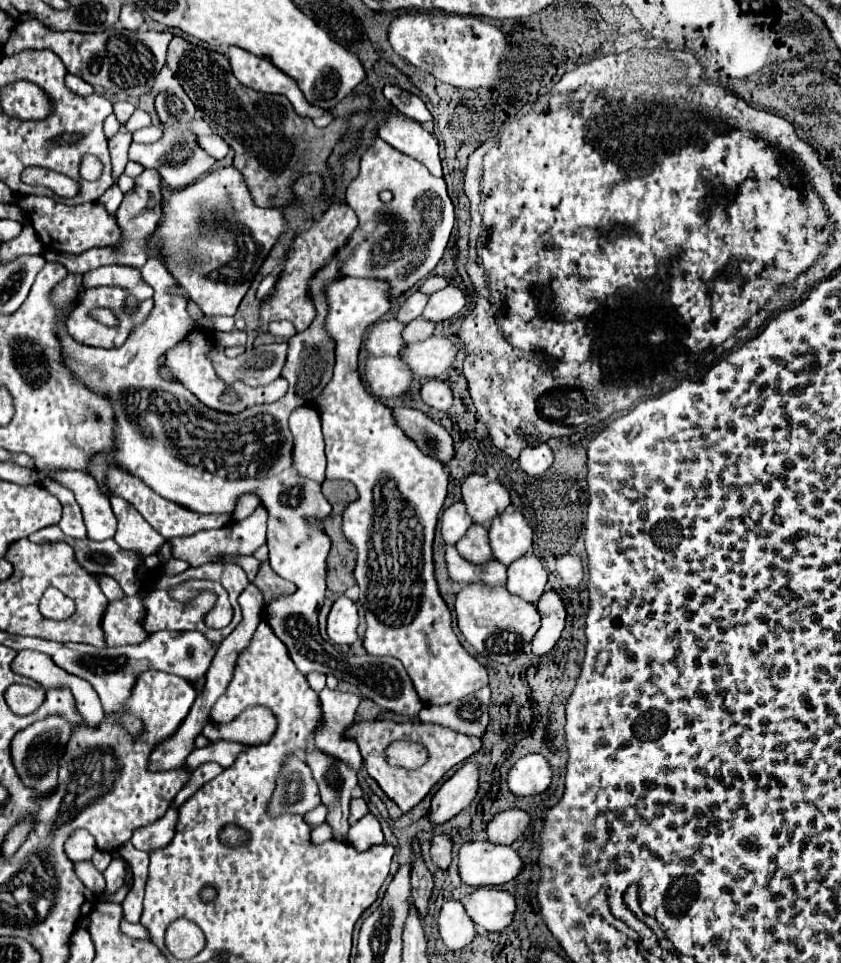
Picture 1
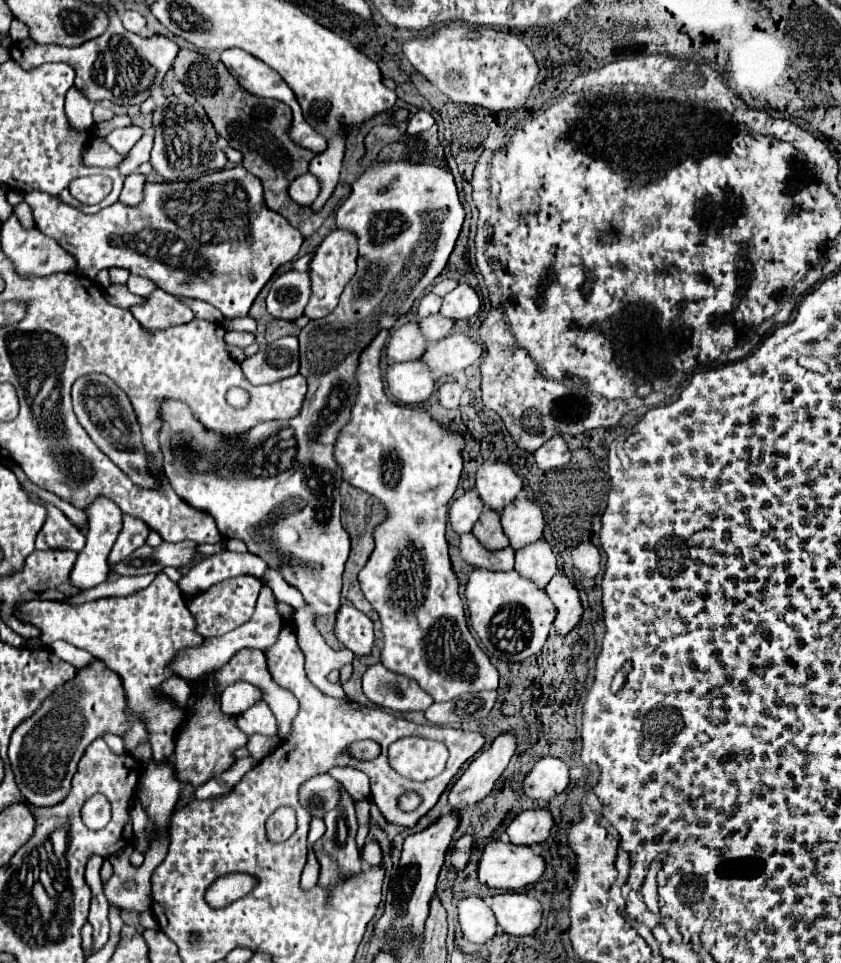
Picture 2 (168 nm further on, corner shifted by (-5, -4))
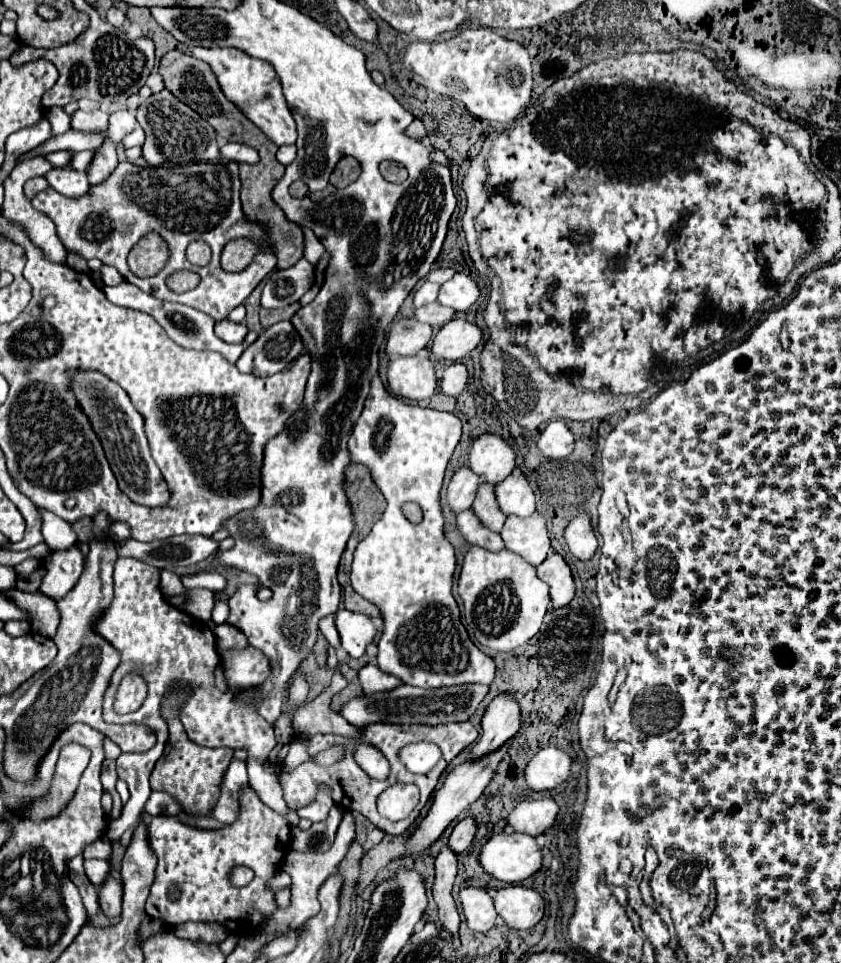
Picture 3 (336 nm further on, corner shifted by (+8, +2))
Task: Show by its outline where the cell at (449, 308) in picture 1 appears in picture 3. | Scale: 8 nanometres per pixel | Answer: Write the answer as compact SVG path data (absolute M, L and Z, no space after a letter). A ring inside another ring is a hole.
M455 273L455 277L441 287L439 303L453 307L455 311L467 311L479 299L479 295L481 291L471 277L465 273Z

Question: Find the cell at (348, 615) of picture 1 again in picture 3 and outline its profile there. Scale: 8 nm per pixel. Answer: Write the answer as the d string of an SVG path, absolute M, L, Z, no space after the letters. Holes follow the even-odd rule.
M347 609L337 611L337 631L341 635L343 649L353 657L361 659L365 655L367 645L373 641L377 629L373 621L361 613L353 613Z

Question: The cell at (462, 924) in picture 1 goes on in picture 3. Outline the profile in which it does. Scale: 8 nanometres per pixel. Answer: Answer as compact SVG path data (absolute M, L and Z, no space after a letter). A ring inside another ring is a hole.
M465 887L459 893L459 897L463 903L463 911L465 911L469 929L473 929L477 933L485 933L495 925L495 921L497 921L495 903L493 903L493 897L485 889Z

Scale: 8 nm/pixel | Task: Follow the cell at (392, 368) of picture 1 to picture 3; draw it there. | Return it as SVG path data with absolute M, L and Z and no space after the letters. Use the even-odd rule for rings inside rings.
M397 357L389 361L387 379L395 397L421 401L429 399L439 381L431 359L421 357Z

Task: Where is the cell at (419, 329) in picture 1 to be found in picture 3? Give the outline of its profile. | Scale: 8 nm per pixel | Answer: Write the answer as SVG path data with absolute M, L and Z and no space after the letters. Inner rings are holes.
M429 303L429 305L425 305L425 307L419 307L419 309L415 309L415 319L419 321L419 323L429 323L429 325L433 325L433 327L441 327L441 325L445 325L447 321L451 321L453 319L453 315L455 315L455 311L451 309L451 307L445 307L445 305L441 305L441 303Z

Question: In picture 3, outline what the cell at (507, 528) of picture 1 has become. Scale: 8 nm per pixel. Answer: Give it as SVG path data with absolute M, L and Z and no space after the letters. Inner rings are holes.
M519 467L513 469L513 473L495 487L499 507L505 515L533 515L535 513L535 493L523 475Z

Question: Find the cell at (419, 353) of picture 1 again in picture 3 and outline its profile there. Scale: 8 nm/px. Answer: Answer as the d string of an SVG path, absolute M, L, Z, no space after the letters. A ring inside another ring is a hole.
M451 319L433 337L433 353L445 361L467 357L483 339L483 331L467 319Z

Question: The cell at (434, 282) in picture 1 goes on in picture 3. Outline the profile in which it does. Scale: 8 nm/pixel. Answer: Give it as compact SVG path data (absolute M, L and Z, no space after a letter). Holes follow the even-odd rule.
M435 269L435 271L431 271L429 275L427 275L427 281L433 281L433 283L445 283L445 281L449 281L453 275L455 275L457 271L455 269Z

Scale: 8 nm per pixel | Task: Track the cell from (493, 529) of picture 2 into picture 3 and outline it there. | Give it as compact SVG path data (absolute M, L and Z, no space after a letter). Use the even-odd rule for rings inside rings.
M481 483L477 497L473 501L473 511L479 515L479 519L493 531L501 531L503 523L505 523L505 515L501 513L499 505L497 505L497 497L495 497L495 485L489 483Z

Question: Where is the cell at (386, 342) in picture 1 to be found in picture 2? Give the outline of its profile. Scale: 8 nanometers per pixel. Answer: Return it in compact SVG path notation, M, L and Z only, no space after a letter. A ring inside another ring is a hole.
M406 323L396 329L386 343L386 357L392 361L414 361L420 359L428 343L420 335L418 323Z

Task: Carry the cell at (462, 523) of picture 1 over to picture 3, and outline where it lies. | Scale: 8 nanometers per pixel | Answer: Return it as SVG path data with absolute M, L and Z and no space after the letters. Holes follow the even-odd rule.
M463 465L455 471L455 475L451 477L449 485L447 485L447 501L449 501L449 507L459 513L459 511L465 511L471 507L473 499L475 499L475 493L477 493L477 487L481 483L481 477L477 473L471 471L471 467Z

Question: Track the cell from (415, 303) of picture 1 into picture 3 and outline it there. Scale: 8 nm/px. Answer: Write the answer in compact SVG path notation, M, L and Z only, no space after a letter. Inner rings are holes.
M425 281L425 283L415 291L415 299L413 299L413 301L415 301L415 307L421 307L421 305L427 305L427 303L435 301L439 289L441 289L441 285L435 285L435 283Z

